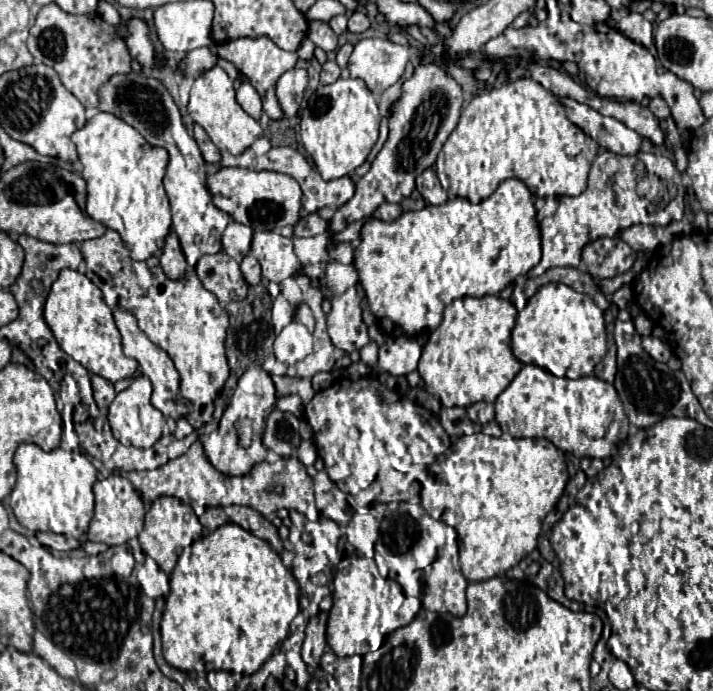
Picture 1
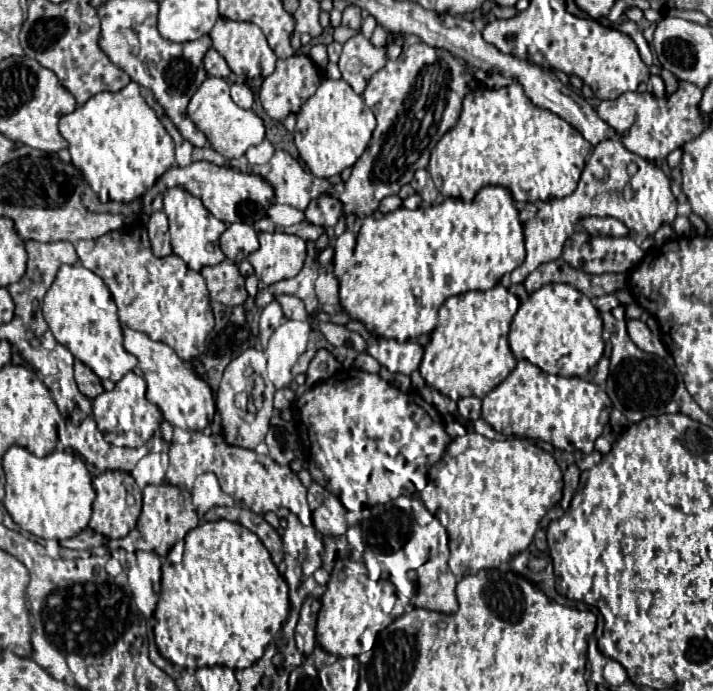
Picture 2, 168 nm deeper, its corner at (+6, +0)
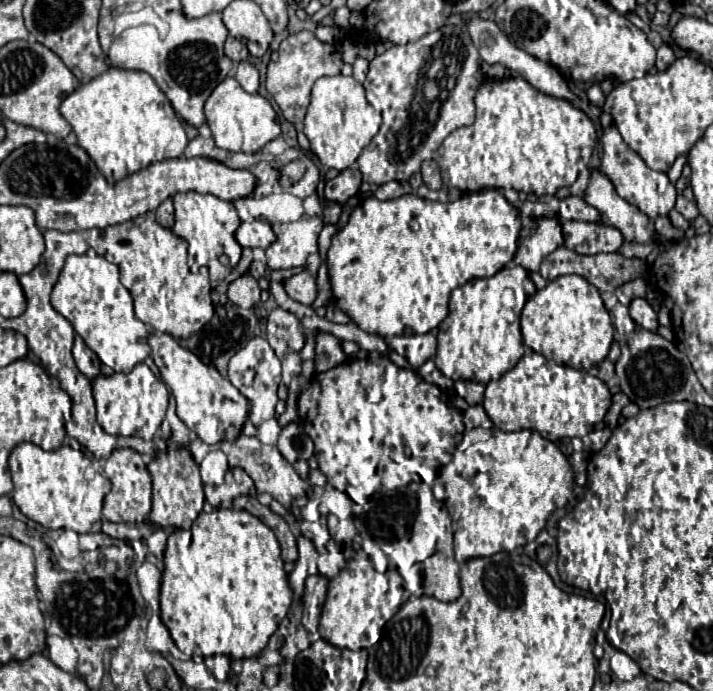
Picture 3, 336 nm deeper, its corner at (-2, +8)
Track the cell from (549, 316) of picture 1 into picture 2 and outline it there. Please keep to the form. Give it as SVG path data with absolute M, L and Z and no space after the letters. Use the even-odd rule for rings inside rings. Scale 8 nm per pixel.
M566 284L542 286L520 304L510 326L510 348L516 360L528 360L556 376L586 376L604 352L602 318L590 298Z

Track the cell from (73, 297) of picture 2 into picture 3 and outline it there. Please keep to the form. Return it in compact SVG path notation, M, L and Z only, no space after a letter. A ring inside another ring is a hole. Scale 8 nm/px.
M72 254L72 256L68 256L66 264L60 272L60 278L52 290L50 300L52 300L54 310L58 314L62 314L72 324L72 328L76 330L76 334L82 336L86 346L102 360L102 364L110 366L114 372L128 372L134 364L138 364L150 356L150 346L146 342L142 342L142 338L148 336L148 326L142 324L134 316L132 296L122 286L120 278L118 278L118 266L108 262L106 258L102 258L98 254L82 254L82 256Z

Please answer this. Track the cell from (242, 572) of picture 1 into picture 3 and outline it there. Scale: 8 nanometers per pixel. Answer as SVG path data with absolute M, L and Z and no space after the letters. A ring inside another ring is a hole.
M246 510L202 512L190 532L172 532L164 550L164 574L160 590L160 616L174 644L188 656L224 654L234 660L258 656L292 604L292 588L280 556L274 532Z

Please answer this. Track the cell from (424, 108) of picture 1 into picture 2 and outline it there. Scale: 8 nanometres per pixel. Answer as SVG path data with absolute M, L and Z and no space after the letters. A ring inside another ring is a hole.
M424 42L404 46L396 60L388 60L386 66L370 78L362 98L374 112L378 126L368 150L352 166L352 174L340 194L344 212L358 216L376 212L382 198L398 194L400 188L414 178L418 168L428 166L432 148L460 118L462 98L470 90L470 80L474 80L474 76L468 64L448 50L432 48Z

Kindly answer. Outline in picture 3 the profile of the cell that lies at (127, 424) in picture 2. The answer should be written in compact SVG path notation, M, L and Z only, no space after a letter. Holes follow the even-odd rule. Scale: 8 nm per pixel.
M136 364L130 372L120 372L112 376L98 376L92 384L98 422L100 426L114 436L138 436L142 440L154 438L156 430L162 424L168 408L168 388L152 374L146 364Z

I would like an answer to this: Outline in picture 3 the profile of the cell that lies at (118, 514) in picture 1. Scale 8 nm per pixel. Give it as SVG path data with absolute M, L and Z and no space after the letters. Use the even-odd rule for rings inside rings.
M118 448L112 452L112 456L106 460L104 474L112 484L112 490L104 498L102 516L108 522L134 522L144 524L144 520L150 514L150 502L152 502L152 480L146 470L146 464L142 462L142 456L130 448Z

